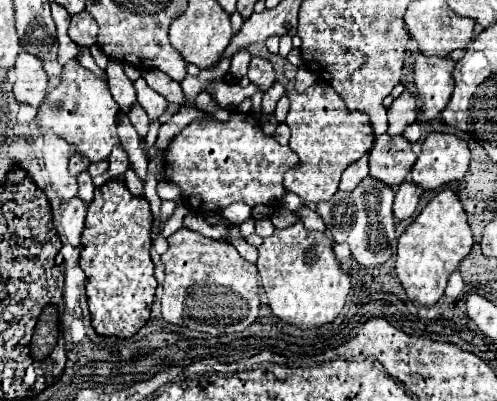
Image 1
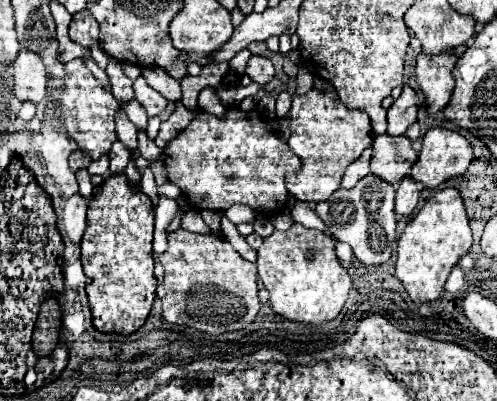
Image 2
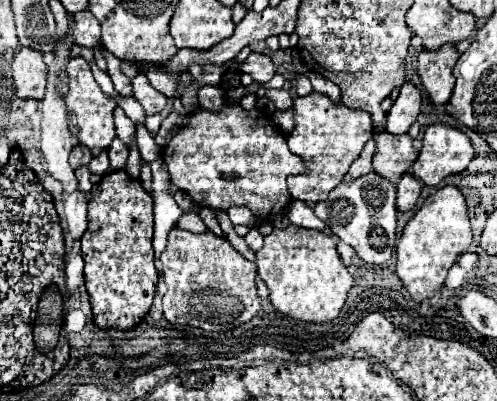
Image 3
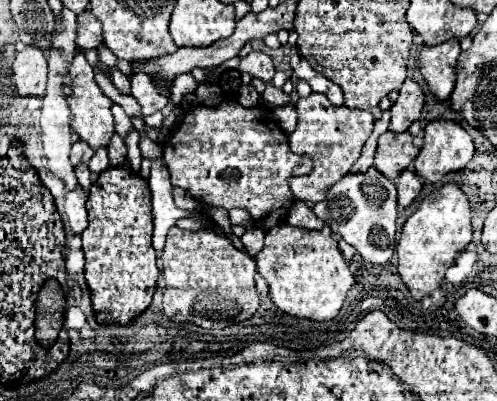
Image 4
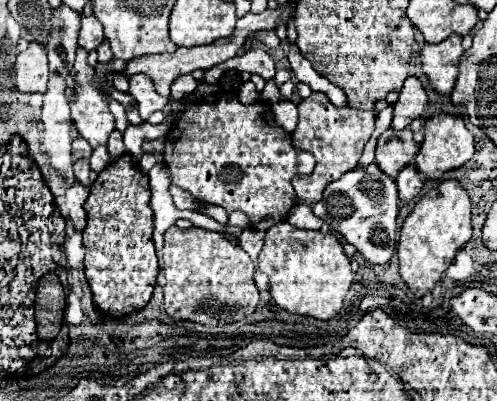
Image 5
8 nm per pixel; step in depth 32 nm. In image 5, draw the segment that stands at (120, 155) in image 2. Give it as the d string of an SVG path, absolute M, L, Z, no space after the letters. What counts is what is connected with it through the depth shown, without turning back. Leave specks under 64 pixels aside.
M114 130L114 132L110 134L110 140L108 140L108 152L110 152L112 160L114 160L116 156L120 156L120 152L126 152L124 142L122 142L122 132L120 132L120 130Z

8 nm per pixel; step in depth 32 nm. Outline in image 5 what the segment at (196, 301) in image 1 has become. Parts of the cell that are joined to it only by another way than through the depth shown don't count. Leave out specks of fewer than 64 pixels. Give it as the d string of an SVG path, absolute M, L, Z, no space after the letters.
M170 226L164 234L164 248L162 248L162 266L166 276L164 286L164 308L172 320L192 320L206 326L238 322L254 312L258 306L258 288L254 284L254 264L250 256L234 242L230 242L224 234L210 232L204 228L188 228L182 230L178 226Z

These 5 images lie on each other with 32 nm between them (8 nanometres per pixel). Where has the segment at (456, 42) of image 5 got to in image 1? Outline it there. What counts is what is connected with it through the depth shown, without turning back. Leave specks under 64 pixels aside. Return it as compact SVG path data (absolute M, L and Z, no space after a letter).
M416 56L414 82L418 88L418 96L422 100L418 120L434 120L446 108L450 94L454 90L452 70L454 60L448 56Z

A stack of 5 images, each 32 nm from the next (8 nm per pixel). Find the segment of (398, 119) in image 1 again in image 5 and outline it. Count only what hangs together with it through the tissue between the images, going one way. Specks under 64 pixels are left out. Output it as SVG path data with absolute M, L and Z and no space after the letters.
M410 76L404 82L404 88L398 94L398 100L394 104L392 128L396 128L396 130L406 128L414 118L422 116L426 104L428 104L428 94L426 94L422 82L416 76Z

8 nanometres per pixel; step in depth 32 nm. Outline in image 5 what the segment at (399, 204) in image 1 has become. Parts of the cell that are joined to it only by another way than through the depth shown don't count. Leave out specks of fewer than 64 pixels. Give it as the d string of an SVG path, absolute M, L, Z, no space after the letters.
M408 164L400 170L400 174L396 178L396 184L398 184L400 200L410 202L422 190L422 174L416 170L416 166Z

